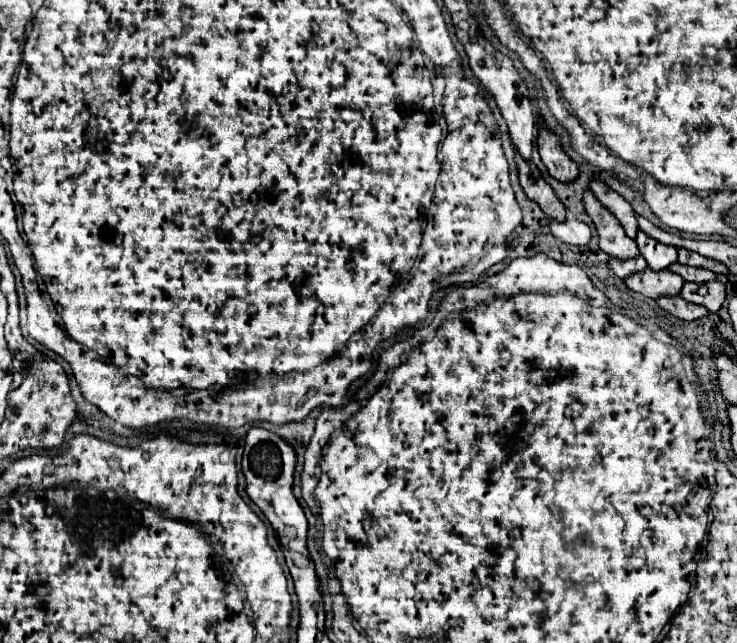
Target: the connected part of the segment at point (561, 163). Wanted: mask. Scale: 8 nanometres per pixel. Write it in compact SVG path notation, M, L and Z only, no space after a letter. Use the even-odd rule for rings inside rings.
M543 123L539 125L539 141L537 141L537 149L539 155L549 171L549 175L561 183L571 183L579 177L579 169L577 165L565 155L565 151L559 145L557 135L553 135L551 131L547 131L543 127Z

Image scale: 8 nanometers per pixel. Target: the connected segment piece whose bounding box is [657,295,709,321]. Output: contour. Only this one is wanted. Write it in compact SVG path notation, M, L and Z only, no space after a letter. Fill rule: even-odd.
M679 295L677 297L663 297L657 303L659 303L661 309L669 311L671 315L675 315L675 317L679 317L683 321L695 321L695 319L701 319L701 317L705 317L709 313L705 307L699 307L695 303L687 303Z

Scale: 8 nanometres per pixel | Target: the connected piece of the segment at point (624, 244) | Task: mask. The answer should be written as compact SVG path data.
M591 191L585 193L585 209L587 215L593 219L595 229L599 233L599 247L615 257L615 259L631 259L631 257L639 257L639 249L637 243L633 239L627 239L621 223L609 213L605 211L605 207L601 203L597 203L595 195L591 195Z

